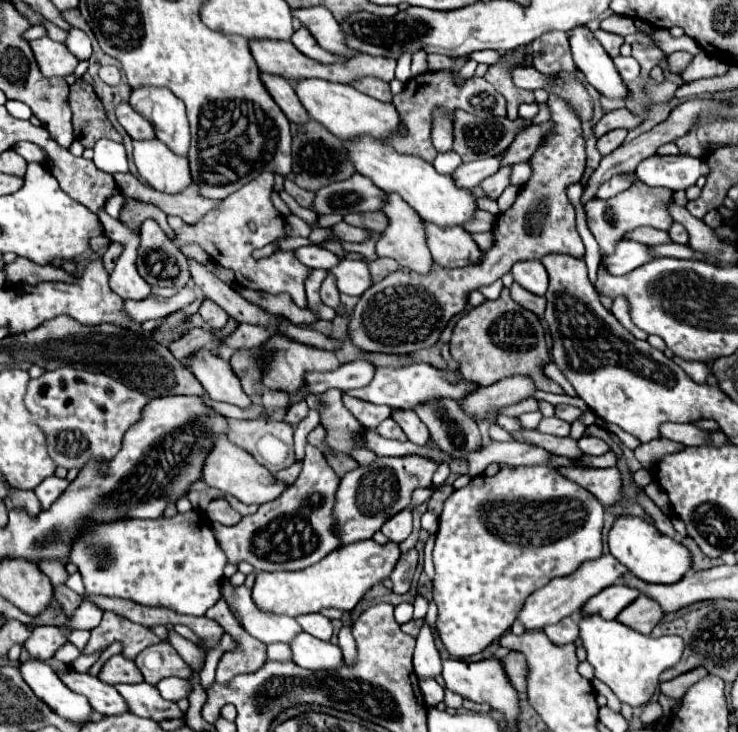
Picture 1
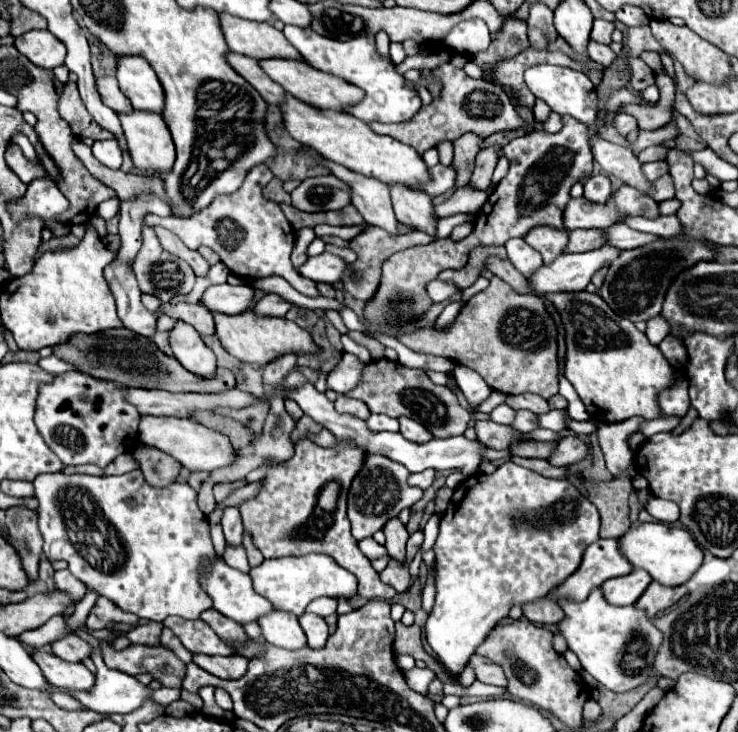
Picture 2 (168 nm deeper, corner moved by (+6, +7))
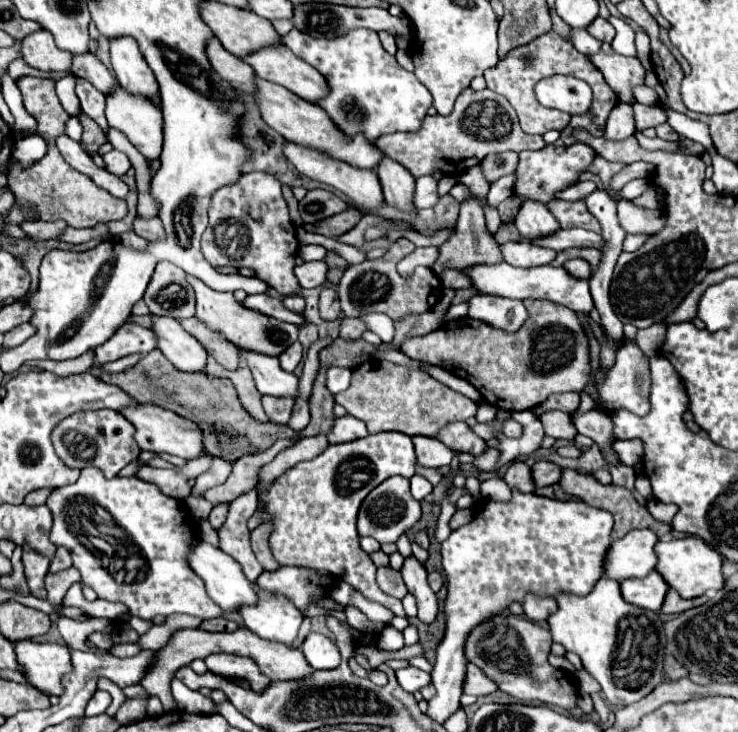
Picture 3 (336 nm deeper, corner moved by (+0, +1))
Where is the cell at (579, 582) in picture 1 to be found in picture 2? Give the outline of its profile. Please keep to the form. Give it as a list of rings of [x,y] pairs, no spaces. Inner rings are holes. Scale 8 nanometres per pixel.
[[[599,539],[589,549],[585,549],[579,569],[573,575],[569,575],[569,579],[565,579],[557,587],[553,587],[547,593],[547,599],[555,601],[555,603],[559,603],[561,599],[585,601],[587,595],[595,587],[605,583],[607,579],[621,577],[631,571],[633,571],[631,563],[627,563],[625,557],[621,557],[617,551],[617,541]]]

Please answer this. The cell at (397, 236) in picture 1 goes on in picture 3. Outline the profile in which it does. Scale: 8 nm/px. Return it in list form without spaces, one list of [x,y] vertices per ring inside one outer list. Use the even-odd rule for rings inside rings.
[[[285,141],[283,145],[283,155],[295,165],[295,169],[301,173],[301,175],[307,175],[319,183],[325,183],[325,185],[331,185],[333,189],[345,193],[347,197],[351,197],[355,203],[371,209],[371,207],[377,207],[383,203],[383,193],[381,193],[381,185],[379,185],[379,177],[375,175],[373,169],[359,169],[359,167],[351,167],[349,163],[341,161],[341,159],[335,159],[319,149],[309,149],[309,147],[303,147],[303,145],[297,145],[297,143],[291,143],[291,141]]]

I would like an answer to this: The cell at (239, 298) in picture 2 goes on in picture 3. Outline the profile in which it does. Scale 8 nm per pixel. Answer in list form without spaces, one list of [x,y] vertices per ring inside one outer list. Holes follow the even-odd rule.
[[[261,293],[261,295],[249,295],[245,299],[245,303],[249,309],[255,309],[259,313],[265,313],[269,317],[275,317],[279,321],[287,321],[287,323],[293,323],[293,325],[303,325],[305,323],[305,315],[303,313],[295,313],[295,311],[289,311],[281,299],[275,299],[271,297],[269,293]]]

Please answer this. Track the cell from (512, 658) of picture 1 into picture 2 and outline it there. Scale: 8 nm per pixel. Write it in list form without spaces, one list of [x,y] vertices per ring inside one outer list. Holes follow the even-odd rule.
[[[473,655],[473,657],[469,659],[469,663],[473,665],[475,675],[477,675],[477,679],[479,679],[481,683],[501,685],[501,687],[505,687],[505,685],[507,685],[507,677],[505,677],[505,673],[503,673],[501,665],[493,663],[493,661],[489,661],[489,659],[481,657],[481,655]]]

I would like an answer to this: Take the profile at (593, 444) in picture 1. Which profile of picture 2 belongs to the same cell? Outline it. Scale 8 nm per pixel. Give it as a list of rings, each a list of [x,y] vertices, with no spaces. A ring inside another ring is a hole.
[[[563,437],[555,449],[555,453],[549,457],[549,461],[557,467],[579,463],[587,457],[589,447],[579,437]]]

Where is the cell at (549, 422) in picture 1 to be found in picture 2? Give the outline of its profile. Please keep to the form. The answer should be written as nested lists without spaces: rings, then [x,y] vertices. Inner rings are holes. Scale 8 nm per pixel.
[[[517,411],[517,417],[513,421],[513,427],[517,427],[523,433],[531,433],[535,429],[539,429],[539,421],[537,415],[531,411]]]

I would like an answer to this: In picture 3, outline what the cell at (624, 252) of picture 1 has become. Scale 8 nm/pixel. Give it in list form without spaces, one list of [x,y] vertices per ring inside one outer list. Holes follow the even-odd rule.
[[[507,263],[497,265],[471,265],[465,267],[463,273],[471,279],[471,287],[475,287],[477,293],[483,295],[495,295],[495,297],[509,297],[509,299],[547,299],[553,303],[559,303],[567,309],[573,309],[575,313],[591,313],[593,301],[591,293],[587,289],[587,281],[575,281],[565,269],[561,267],[531,267],[531,269],[519,269],[511,267]]]

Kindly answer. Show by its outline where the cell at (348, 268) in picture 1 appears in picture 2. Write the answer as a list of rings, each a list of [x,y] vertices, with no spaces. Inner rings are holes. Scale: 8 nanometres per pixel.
[[[321,253],[317,257],[307,259],[307,263],[299,269],[299,273],[311,281],[323,281],[323,283],[337,283],[341,281],[345,269],[349,263],[337,255],[331,253]]]

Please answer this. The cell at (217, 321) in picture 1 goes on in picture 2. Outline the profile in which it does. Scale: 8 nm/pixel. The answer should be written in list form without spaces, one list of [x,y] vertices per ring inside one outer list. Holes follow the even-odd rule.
[[[165,303],[161,305],[163,311],[171,317],[177,317],[189,325],[193,325],[201,335],[213,335],[215,333],[215,319],[213,313],[199,305],[199,303],[177,303],[177,305],[169,305],[165,307]]]

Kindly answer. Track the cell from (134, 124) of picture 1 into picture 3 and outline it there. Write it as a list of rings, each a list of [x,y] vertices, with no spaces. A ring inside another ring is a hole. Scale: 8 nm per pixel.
[[[91,51],[81,53],[81,55],[73,55],[71,73],[75,77],[87,79],[101,93],[111,93],[111,89],[115,89],[115,85],[117,85],[117,79],[109,73],[109,69]]]

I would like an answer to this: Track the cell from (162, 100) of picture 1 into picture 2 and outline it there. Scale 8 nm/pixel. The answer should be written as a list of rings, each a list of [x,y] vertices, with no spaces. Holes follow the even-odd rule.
[[[137,55],[117,59],[117,81],[135,109],[163,113],[165,93],[155,71],[145,63],[145,59]]]

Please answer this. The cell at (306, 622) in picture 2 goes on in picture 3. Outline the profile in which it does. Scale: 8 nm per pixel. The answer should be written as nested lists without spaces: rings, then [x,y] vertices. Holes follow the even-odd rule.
[[[309,633],[301,651],[303,651],[305,659],[309,661],[309,665],[319,671],[335,669],[341,663],[341,655],[339,655],[337,645],[321,633]]]

